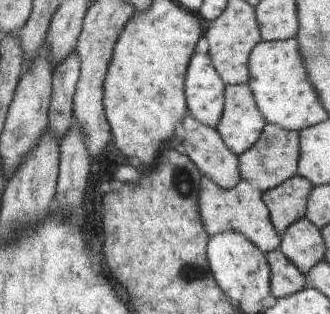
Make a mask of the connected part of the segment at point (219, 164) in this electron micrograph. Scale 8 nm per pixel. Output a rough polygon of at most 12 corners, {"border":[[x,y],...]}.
{"border":[[182,119],[186,155],[222,189],[241,180],[239,159],[214,128]]}

